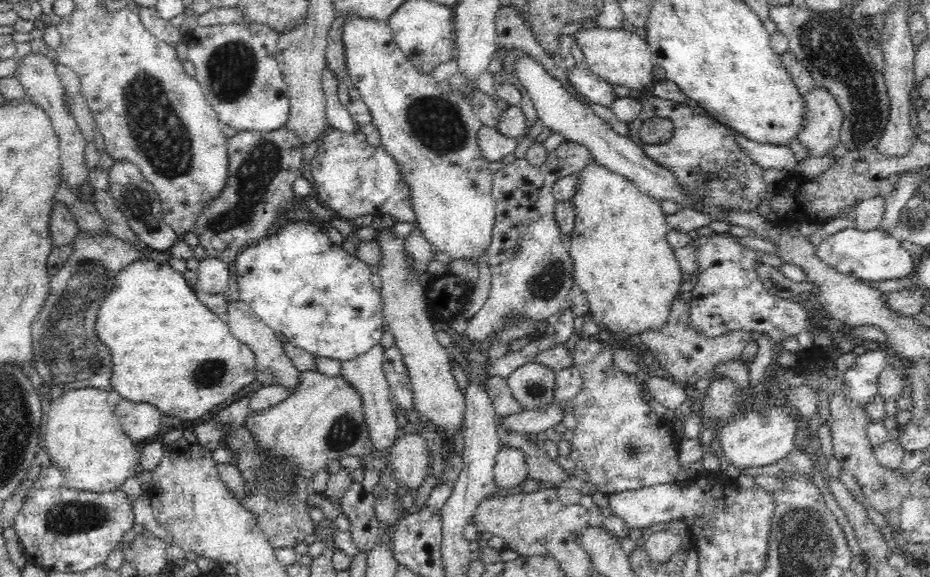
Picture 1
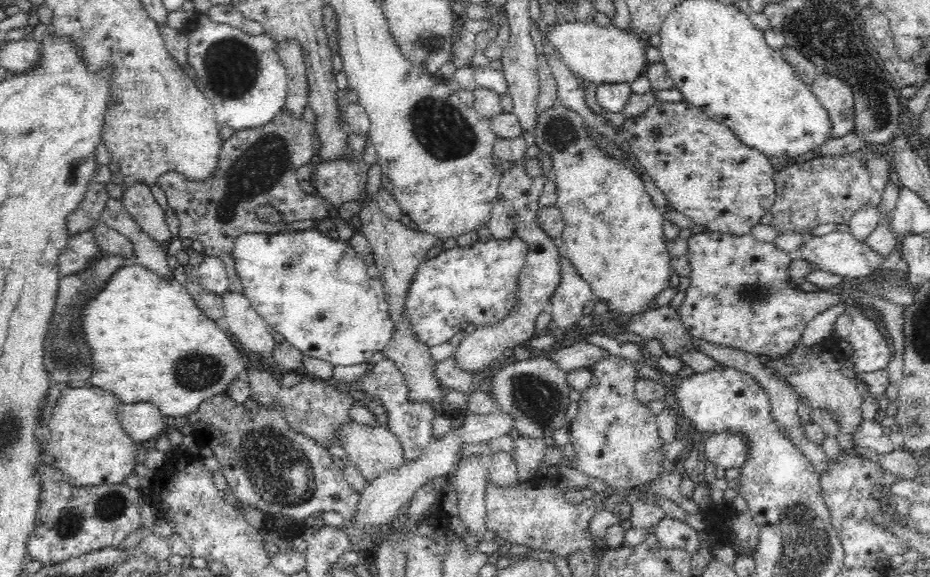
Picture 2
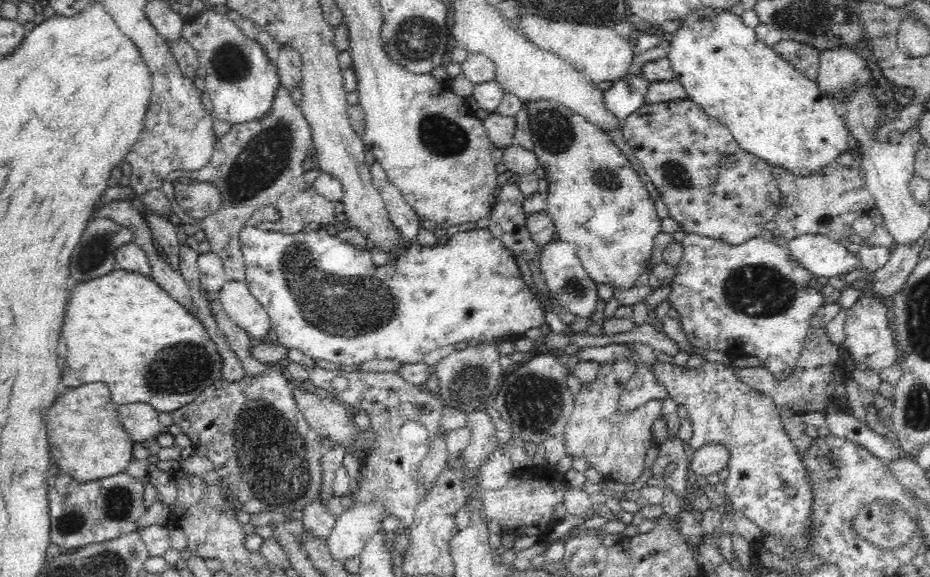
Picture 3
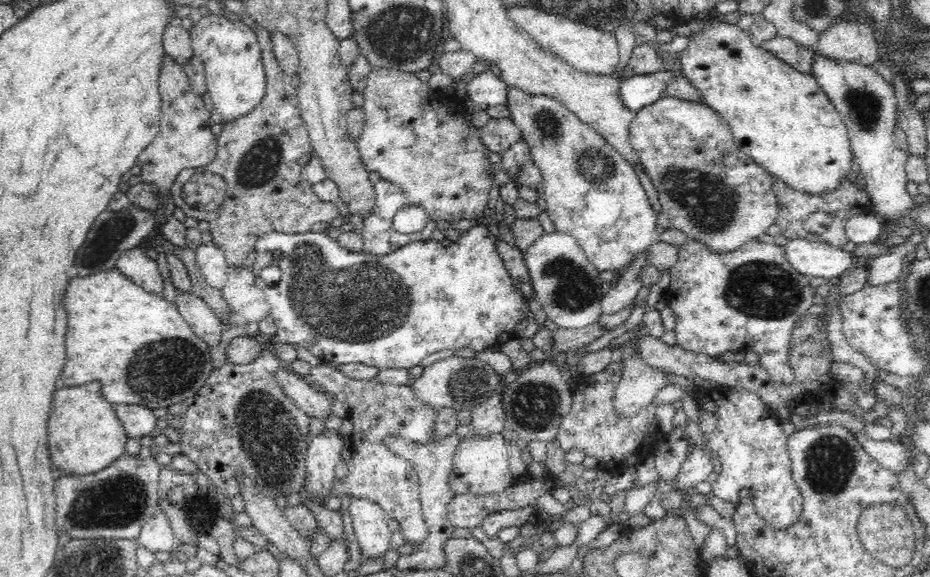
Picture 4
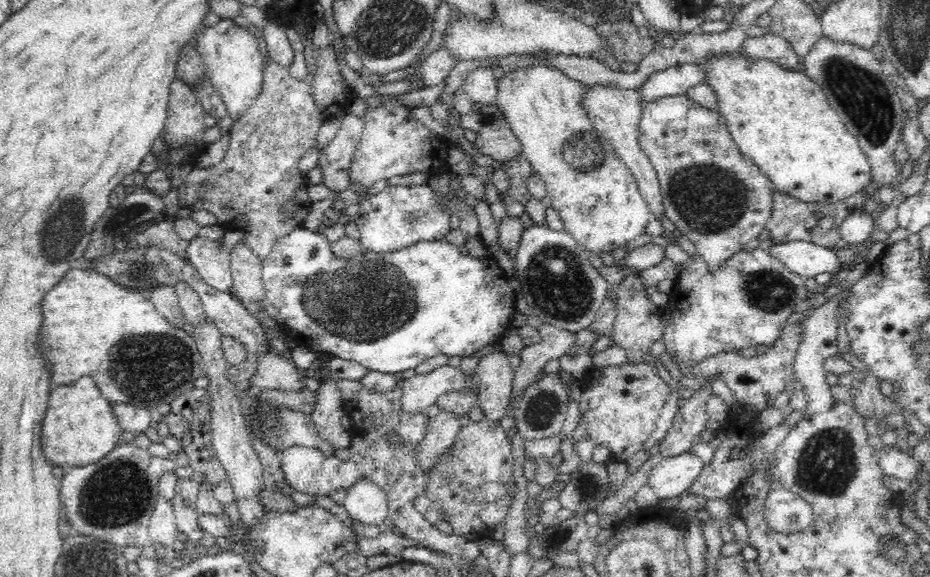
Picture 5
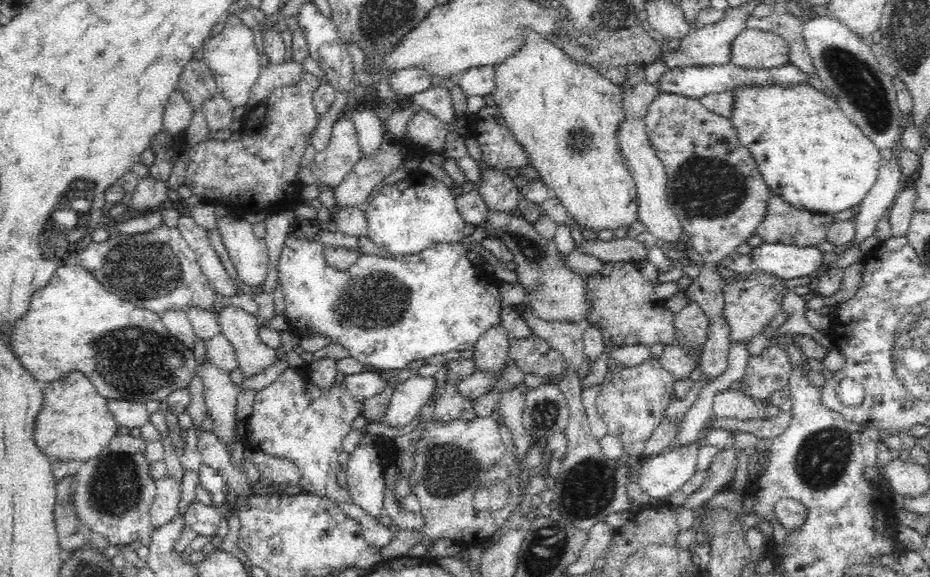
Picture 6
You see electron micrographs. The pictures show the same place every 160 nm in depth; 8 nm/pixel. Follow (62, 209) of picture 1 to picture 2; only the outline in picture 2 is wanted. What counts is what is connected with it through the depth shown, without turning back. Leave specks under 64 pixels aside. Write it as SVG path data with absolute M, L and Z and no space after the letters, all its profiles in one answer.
M90 182L84 198L76 206L76 210L70 212L68 218L66 218L69 236L73 237L78 233L89 230L92 224L100 219L100 214L110 197L110 193L106 191L104 183Z

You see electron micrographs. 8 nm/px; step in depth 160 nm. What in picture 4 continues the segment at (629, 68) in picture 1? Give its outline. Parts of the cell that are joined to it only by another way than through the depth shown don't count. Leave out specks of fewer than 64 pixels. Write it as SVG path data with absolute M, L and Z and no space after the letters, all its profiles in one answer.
M516 4L507 9L508 16L517 24L518 29L526 32L546 52L556 52L570 66L588 75L611 75L618 66L618 44L616 36L593 28L587 23L579 23L562 15L550 14L526 5Z

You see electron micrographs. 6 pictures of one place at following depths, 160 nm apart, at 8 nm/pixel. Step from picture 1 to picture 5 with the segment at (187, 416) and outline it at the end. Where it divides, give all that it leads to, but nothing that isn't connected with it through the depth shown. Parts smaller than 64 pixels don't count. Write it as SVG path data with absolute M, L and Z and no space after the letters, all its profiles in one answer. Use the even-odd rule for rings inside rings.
M71 267L70 272L60 280L58 288L46 294L42 304L46 304L46 336L50 336L50 352L54 352L54 358L49 360L53 368L53 386L69 385L90 376L101 395L111 403L151 408L157 404L171 403L180 394L193 390L196 379L202 374L201 352L194 337L158 315L154 304L145 294L122 286L107 274ZM132 336L154 340L132 342ZM112 344L118 348L112 350Z

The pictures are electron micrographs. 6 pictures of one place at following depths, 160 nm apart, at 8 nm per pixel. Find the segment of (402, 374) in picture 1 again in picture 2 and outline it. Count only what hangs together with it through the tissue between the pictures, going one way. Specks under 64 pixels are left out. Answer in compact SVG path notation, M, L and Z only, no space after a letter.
M389 357L374 364L372 372L366 374L366 378L358 378L358 382L354 380L347 386L350 390L356 390L370 396L370 398L380 400L380 404L386 409L386 428L395 434L402 443L402 456L406 458L406 463L422 456L430 444L430 424L438 416L438 413L426 403L415 403L410 400L410 390L406 378L398 371L397 366Z

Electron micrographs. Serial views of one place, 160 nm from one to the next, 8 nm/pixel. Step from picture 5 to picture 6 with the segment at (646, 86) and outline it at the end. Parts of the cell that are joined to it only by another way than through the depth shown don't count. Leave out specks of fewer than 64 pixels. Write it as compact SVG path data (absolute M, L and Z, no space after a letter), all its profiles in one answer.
M728 63L722 66L686 66L686 68L668 69L660 82L656 84L658 93L670 93L687 96L688 98L700 98L706 94L731 92L732 89L743 83L756 83L756 85L767 85L768 83L799 83L808 82L808 73L792 63L776 68L749 69Z

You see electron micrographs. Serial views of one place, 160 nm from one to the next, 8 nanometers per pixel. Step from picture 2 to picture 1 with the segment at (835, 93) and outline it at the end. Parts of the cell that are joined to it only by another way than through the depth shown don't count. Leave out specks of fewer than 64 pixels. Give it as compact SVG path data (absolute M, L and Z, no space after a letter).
M822 86L810 89L804 101L802 125L796 138L807 156L823 157L841 141L842 109Z

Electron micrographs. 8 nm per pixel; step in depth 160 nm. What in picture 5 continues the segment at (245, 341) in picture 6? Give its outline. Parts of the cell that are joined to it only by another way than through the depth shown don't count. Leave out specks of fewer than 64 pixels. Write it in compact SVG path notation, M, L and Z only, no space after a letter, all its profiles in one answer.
M270 350L258 362L258 372L253 376L253 385L258 388L280 391L301 391L306 388L302 372L289 356Z

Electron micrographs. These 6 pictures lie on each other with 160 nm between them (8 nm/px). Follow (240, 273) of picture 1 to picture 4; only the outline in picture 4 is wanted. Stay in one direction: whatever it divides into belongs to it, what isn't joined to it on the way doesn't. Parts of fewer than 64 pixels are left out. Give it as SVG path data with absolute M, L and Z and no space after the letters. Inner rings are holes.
M485 221L468 229L466 233L461 233L462 238L458 242L438 243L434 240L424 240L410 242L403 248L390 252L386 256L375 256L370 252L353 252L342 248L332 237L328 237L326 231L323 233L306 232L306 233L264 233L256 241L255 262L252 270L255 275L255 284L263 291L267 304L271 307L271 315L275 321L277 332L272 341L288 343L307 348L314 356L321 358L325 363L336 362L336 364L359 363L366 366L380 369L398 369L406 368L409 370L418 366L426 356L434 354L439 350L458 350L458 348L472 348L475 351L484 351L492 345L501 345L508 343L509 340L516 339L514 326L520 324L523 320L533 317L527 306L526 298L513 284L502 258L500 258L496 249L496 240L491 233L491 227ZM273 251L280 251L280 258L273 258ZM276 266L281 271L280 280L274 284L266 284L261 278L261 272L264 268Z

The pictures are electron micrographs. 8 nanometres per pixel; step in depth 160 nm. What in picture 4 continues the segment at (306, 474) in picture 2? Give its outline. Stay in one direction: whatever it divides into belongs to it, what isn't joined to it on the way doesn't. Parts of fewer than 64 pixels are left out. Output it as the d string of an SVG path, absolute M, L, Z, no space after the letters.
M272 350L262 351L250 364L231 363L229 367L212 371L201 391L166 407L164 418L181 436L178 442L181 454L188 456L198 470L208 476L217 493L231 498L240 495L237 480L242 477L252 479L260 491L273 499L278 495L302 493L307 472L306 451L312 435L308 428L309 416L278 385L277 371L282 365Z

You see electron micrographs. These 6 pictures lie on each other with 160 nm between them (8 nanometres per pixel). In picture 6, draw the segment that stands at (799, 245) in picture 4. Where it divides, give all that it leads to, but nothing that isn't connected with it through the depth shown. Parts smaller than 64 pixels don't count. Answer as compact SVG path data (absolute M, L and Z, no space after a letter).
M763 242L752 250L753 267L790 280L823 271L823 253L815 246L770 244Z

